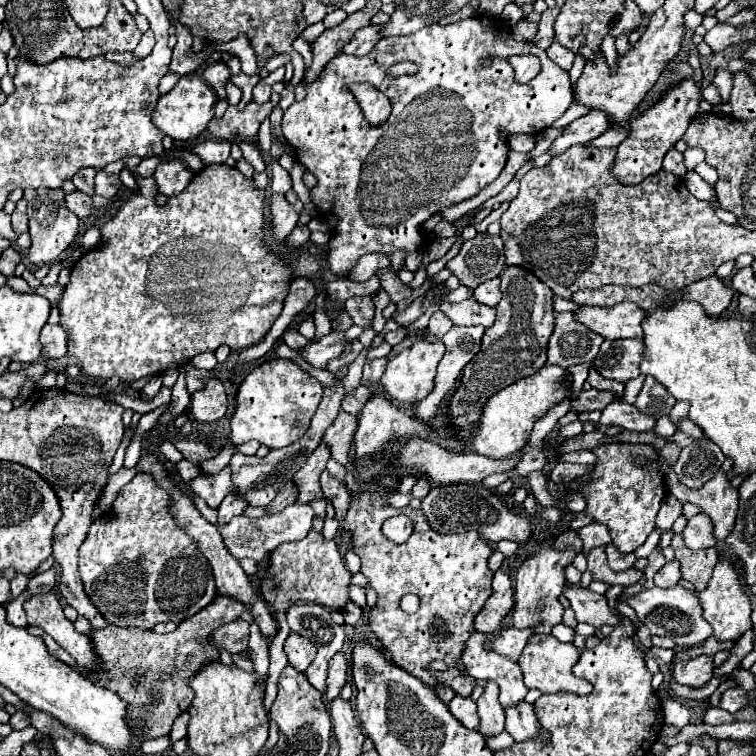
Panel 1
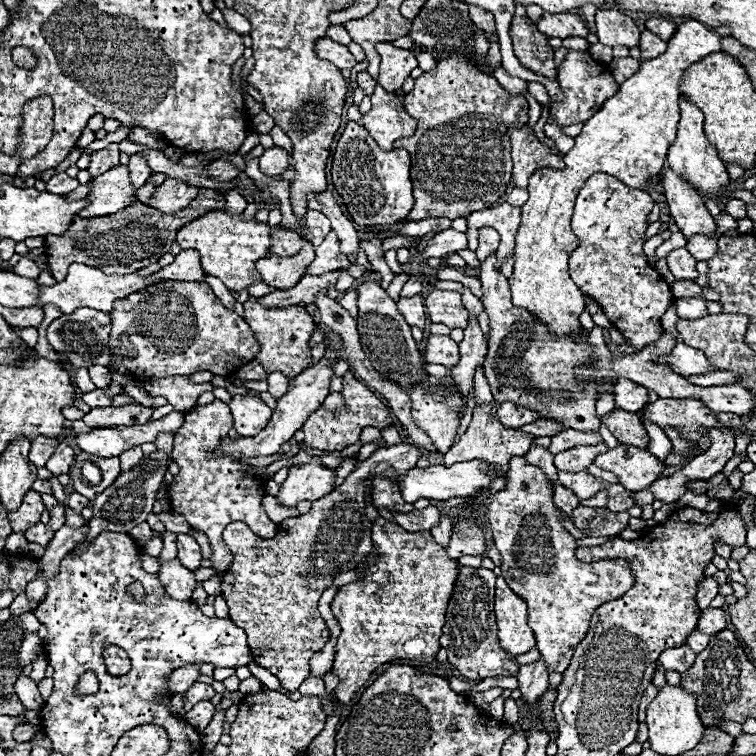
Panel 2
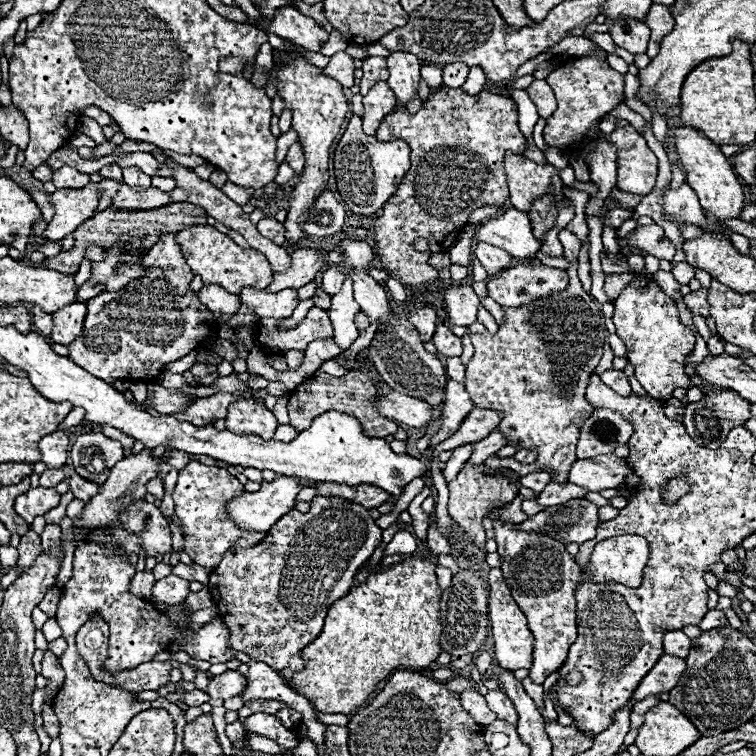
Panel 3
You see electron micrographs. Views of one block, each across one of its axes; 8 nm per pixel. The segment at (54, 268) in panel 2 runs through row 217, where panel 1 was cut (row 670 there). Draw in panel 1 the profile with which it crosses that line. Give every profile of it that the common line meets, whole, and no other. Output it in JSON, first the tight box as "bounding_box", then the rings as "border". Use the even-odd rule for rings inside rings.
{"bounding_box":[88,594,248,740],"border":[[[216,594],[206,608],[202,608],[192,618],[182,620],[178,628],[168,634],[118,626],[93,629],[88,636],[94,640],[94,648],[104,662],[102,668],[106,668],[108,674],[90,674],[90,678],[92,682],[98,682],[98,686],[110,686],[110,690],[118,690],[118,694],[122,694],[122,698],[134,706],[134,712],[138,712],[140,718],[146,718],[146,726],[150,726],[146,740],[166,736],[172,728],[172,722],[182,712],[186,712],[194,700],[190,680],[204,668],[204,664],[220,660],[218,648],[208,642],[208,634],[212,628],[238,620],[240,614],[248,610],[248,604],[232,596]]]}

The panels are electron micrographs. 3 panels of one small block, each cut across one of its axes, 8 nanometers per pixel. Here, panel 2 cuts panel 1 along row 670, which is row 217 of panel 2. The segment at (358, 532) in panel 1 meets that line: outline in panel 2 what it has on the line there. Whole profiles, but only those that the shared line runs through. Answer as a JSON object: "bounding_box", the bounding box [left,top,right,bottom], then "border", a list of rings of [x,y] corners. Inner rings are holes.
{"bounding_box":[394,50,528,220],"border":[[[450,50],[446,52],[444,56],[438,58],[436,66],[430,70],[430,72],[424,72],[420,78],[416,78],[416,84],[414,84],[414,90],[410,94],[406,94],[404,98],[404,110],[414,116],[418,120],[418,128],[414,132],[414,136],[408,136],[408,138],[400,138],[398,142],[394,142],[394,148],[404,148],[410,152],[410,158],[412,158],[412,184],[414,184],[414,208],[412,212],[408,214],[408,220],[426,220],[426,218],[448,218],[448,220],[454,220],[454,218],[466,218],[470,216],[472,212],[478,212],[478,210],[486,210],[490,208],[504,192],[506,192],[506,186],[512,178],[512,158],[510,158],[510,140],[506,140],[506,130],[510,126],[524,126],[528,122],[528,102],[522,94],[510,94],[506,92],[490,74],[482,72],[476,62],[472,60],[472,50]]]}

